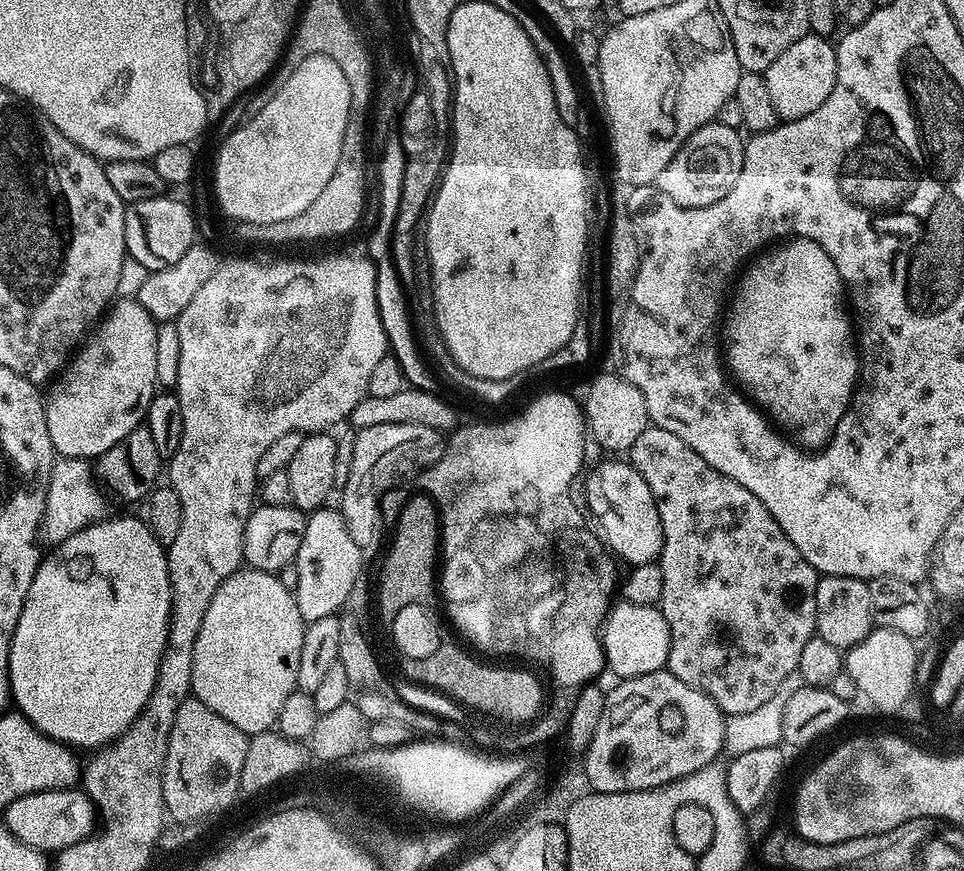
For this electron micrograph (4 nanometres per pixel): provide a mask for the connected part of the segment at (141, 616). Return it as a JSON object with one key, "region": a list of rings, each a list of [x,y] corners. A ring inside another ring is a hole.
{"region":[[[120,516],[117,520],[103,520],[78,530],[70,538],[55,545],[49,556],[47,553],[41,559],[38,570],[34,574],[34,582],[30,582],[28,597],[22,606],[22,614],[18,618],[18,626],[14,630],[8,659],[11,703],[38,731],[51,740],[61,741],[76,750],[81,750],[80,748],[99,750],[115,742],[144,713],[144,707],[148,705],[152,691],[156,689],[158,670],[164,651],[168,648],[168,630],[172,623],[172,578],[168,569],[165,545],[160,543],[160,539],[152,533],[152,529],[143,519],[135,520],[132,516]]]}

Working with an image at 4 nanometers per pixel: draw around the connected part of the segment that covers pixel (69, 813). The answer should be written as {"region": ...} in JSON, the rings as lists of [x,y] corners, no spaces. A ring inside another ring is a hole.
{"region":[[[73,786],[52,788],[49,792],[31,792],[10,802],[2,810],[2,822],[24,844],[45,854],[58,854],[63,848],[93,835],[98,813],[88,793]]]}

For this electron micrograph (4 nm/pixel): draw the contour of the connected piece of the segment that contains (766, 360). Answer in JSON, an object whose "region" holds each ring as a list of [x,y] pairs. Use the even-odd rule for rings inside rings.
{"region":[[[799,238],[781,244],[784,244],[781,248],[773,247],[757,255],[743,269],[740,285],[739,280],[735,285],[732,313],[726,316],[726,364],[747,399],[767,413],[773,425],[789,428],[784,429],[789,433],[796,432],[795,439],[801,445],[823,446],[828,443],[828,437],[838,426],[842,414],[846,414],[852,403],[852,393],[856,391],[860,357],[854,343],[854,324],[846,307],[844,281],[822,248],[812,240]]]}

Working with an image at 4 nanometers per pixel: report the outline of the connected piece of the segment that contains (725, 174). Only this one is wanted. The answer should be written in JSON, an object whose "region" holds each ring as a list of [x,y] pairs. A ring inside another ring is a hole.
{"region":[[[713,122],[704,124],[674,154],[670,166],[662,170],[658,187],[660,191],[670,194],[674,202],[683,208],[701,208],[718,202],[718,198],[726,198],[730,194],[730,186],[738,182],[738,174],[742,174],[742,158],[745,141],[740,140],[741,133],[735,128]]]}

